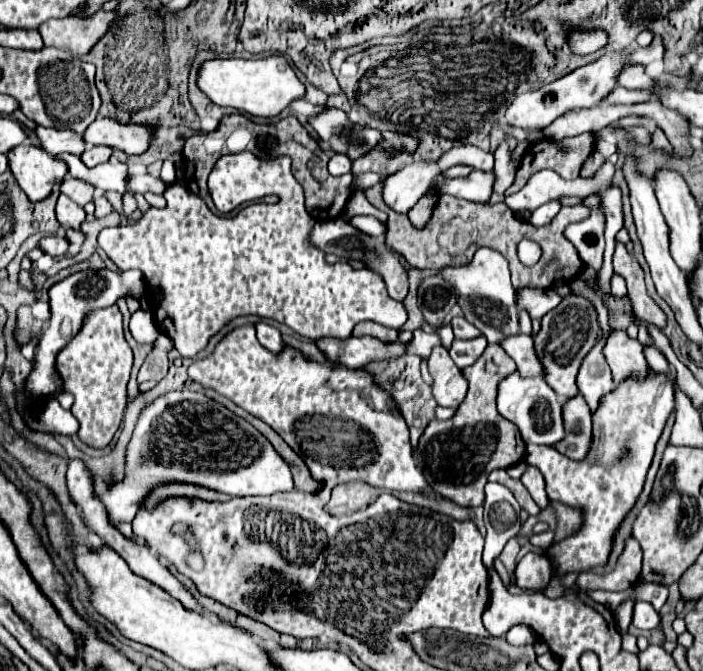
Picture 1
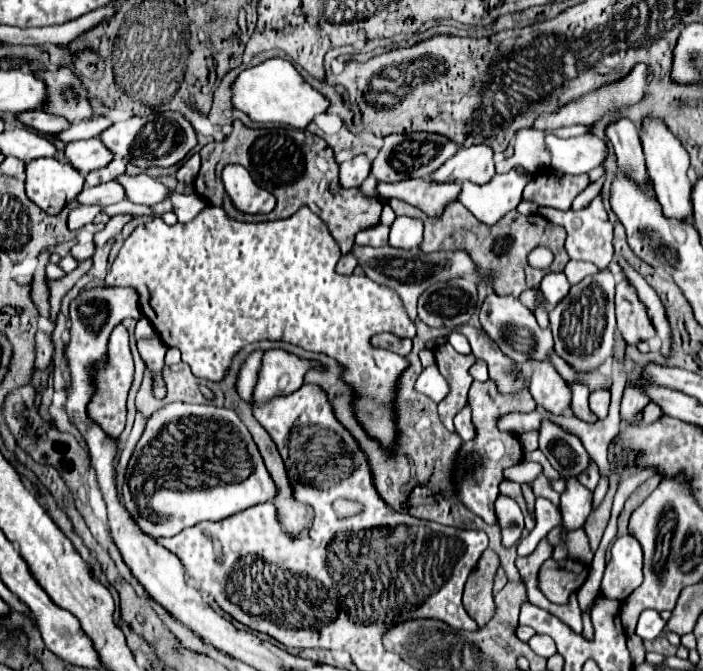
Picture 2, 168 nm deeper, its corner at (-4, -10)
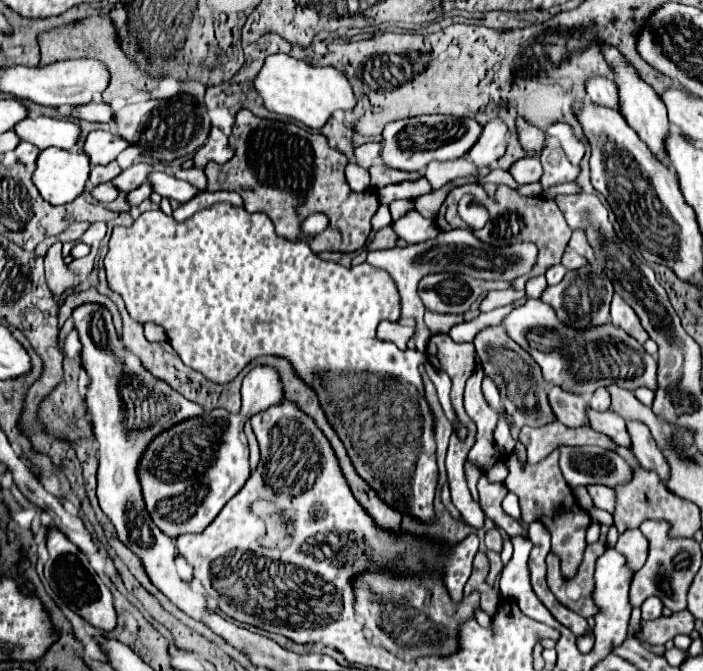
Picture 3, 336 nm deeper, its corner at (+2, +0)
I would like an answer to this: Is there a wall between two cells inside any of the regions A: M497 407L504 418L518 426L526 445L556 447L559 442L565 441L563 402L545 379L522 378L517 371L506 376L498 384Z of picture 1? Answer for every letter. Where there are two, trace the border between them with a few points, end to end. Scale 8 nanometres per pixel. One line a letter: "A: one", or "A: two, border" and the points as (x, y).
A: one

